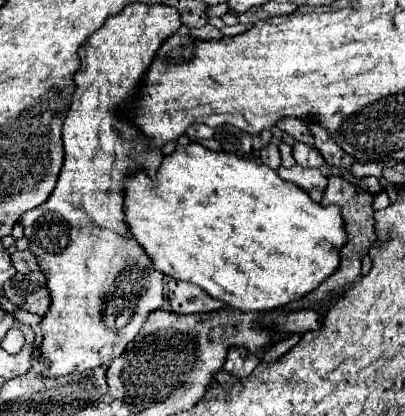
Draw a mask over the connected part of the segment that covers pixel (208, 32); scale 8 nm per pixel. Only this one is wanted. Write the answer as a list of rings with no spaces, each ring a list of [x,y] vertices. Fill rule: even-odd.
[[[210,23],[204,25],[204,27],[200,27],[200,29],[192,29],[190,35],[196,37],[196,39],[220,39],[222,37],[222,33],[216,27],[212,27]]]

